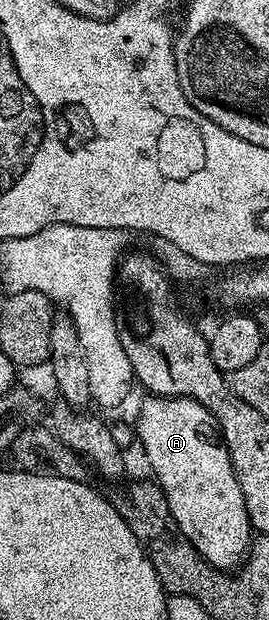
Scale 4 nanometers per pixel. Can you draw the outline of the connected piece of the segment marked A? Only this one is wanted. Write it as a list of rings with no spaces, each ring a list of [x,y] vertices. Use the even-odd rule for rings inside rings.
[[[150,395],[149,400],[145,400],[141,404],[141,409],[137,412],[137,436],[141,439],[141,448],[145,451],[145,460],[149,463],[152,479],[160,484],[161,489],[165,492],[167,498],[167,506],[171,510],[171,514],[175,518],[175,522],[179,526],[179,530],[191,542],[191,546],[205,559],[208,564],[222,570],[240,569],[243,561],[246,559],[249,545],[251,543],[251,525],[249,523],[249,515],[247,514],[247,506],[243,498],[243,490],[237,481],[237,475],[233,469],[233,463],[229,457],[229,451],[224,440],[221,439],[221,430],[217,426],[217,419],[211,414],[211,410],[207,410],[207,406],[203,406],[199,402],[187,399],[185,396],[154,396]]]

